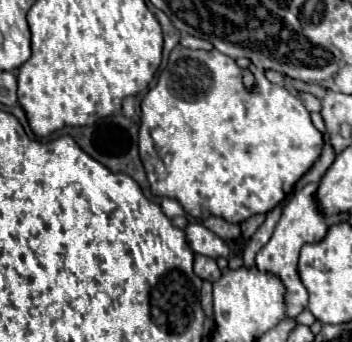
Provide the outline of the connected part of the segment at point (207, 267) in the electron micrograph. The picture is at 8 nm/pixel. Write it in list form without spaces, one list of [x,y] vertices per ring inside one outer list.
[[[197,254],[195,256],[195,274],[201,276],[203,280],[215,282],[221,276],[221,270],[219,270],[219,266],[217,266],[217,262],[213,258]]]

